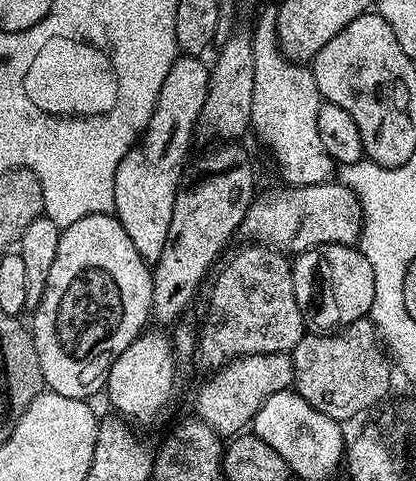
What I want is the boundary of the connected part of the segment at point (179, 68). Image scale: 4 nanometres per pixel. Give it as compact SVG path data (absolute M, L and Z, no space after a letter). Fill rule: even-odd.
M178 56L171 64L171 72L167 72L167 80L163 80L163 88L159 88L159 100L155 100L155 108L151 112L151 120L144 134L119 160L119 168L115 168L115 208L113 214L121 221L121 232L131 236L131 244L135 244L135 252L152 264L159 260L159 252L163 252L163 244L167 244L167 228L171 228L171 212L175 208L175 196L183 185L181 169L185 166L185 157L189 154L189 141L193 138L193 129L198 129L201 121L201 109L209 95L208 65L201 63L197 56Z

